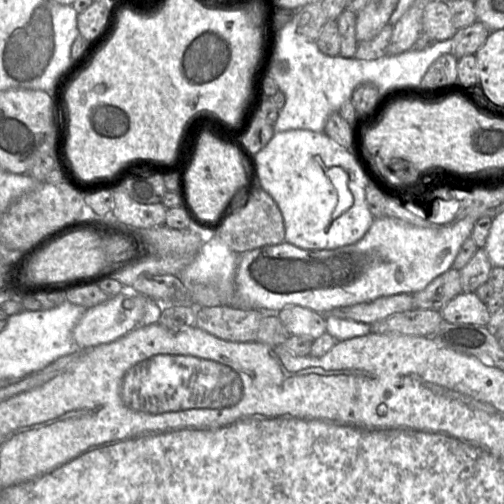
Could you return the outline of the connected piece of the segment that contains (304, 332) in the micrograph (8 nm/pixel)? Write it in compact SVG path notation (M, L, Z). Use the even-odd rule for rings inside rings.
M289 306L277 316L291 335L315 340L326 333L326 316L308 308Z

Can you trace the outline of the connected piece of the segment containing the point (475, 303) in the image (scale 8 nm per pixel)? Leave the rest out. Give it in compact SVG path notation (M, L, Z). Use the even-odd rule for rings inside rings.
M462 292L441 310L443 321L488 326L491 314L475 292Z

